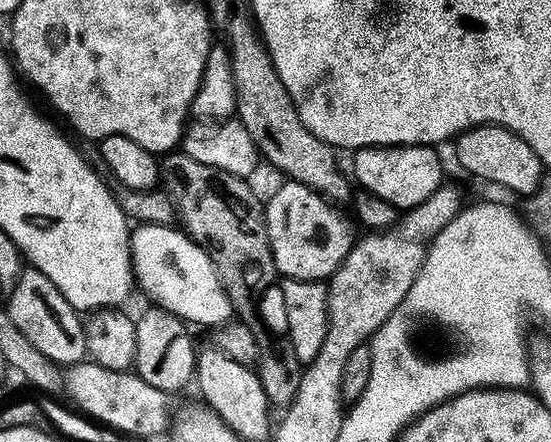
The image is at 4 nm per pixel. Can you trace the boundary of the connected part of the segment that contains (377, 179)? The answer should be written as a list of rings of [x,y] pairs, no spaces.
[[[398,145],[396,147],[358,147],[352,152],[353,175],[358,179],[360,190],[375,193],[375,197],[383,197],[392,207],[408,209],[427,201],[435,189],[443,186],[441,179],[441,159],[434,148],[429,145]]]

